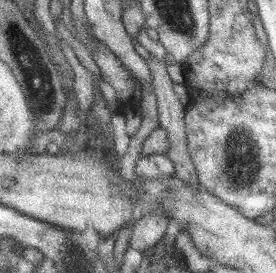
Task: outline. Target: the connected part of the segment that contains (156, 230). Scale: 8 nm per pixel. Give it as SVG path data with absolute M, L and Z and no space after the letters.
M160 212L146 214L133 226L130 248L143 252L143 250L156 246L166 234L168 224L171 224L170 218Z

